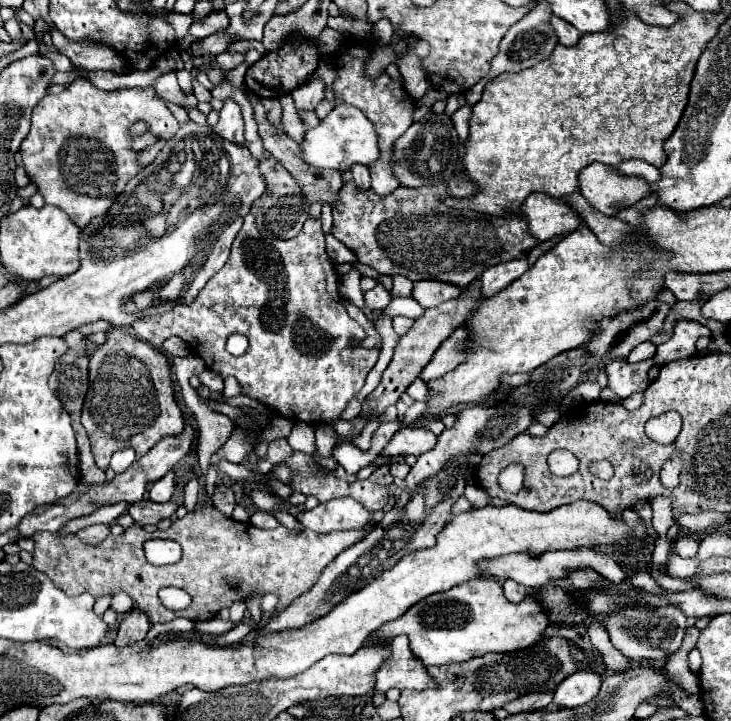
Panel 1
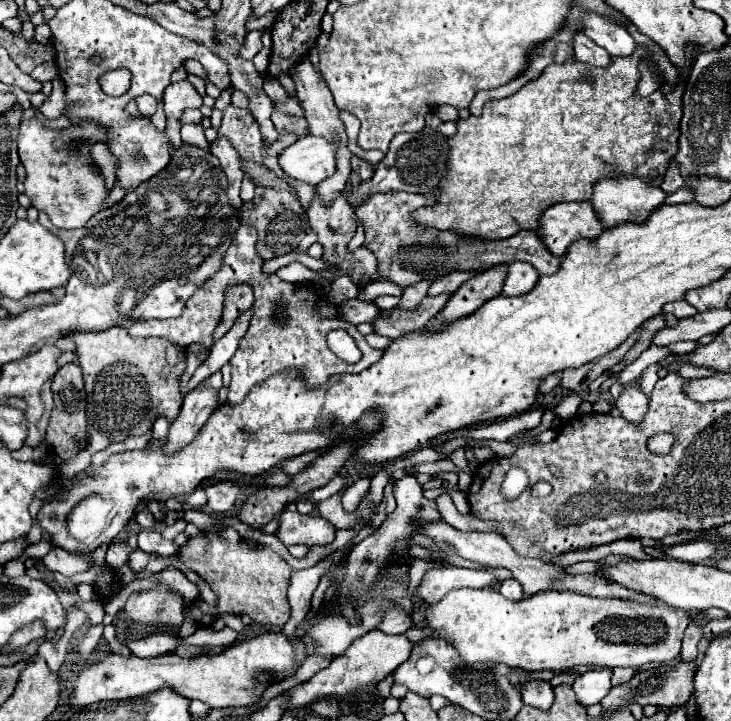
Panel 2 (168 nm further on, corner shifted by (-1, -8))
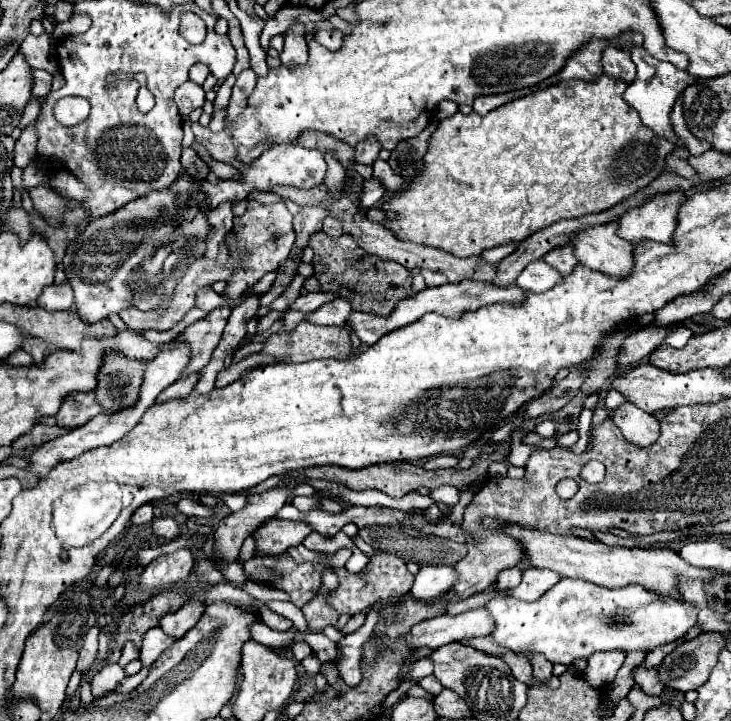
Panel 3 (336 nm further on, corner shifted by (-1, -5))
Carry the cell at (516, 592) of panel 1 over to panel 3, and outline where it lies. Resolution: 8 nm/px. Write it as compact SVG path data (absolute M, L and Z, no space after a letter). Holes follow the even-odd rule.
M518 567L504 569L504 571L500 571L500 575L498 575L496 587L502 589L502 591L504 591L504 589L514 589L514 587L520 585L520 577L522 577L522 573L520 573Z

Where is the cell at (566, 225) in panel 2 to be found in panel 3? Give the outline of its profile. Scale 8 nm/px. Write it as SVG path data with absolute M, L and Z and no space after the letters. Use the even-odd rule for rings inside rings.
M616 221L582 229L572 245L576 259L590 269L622 277L632 267L632 243L616 235Z

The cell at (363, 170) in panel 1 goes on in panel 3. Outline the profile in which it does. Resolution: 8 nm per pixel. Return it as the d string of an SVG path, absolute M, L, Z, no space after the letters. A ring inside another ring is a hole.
M372 139L372 141L362 141L362 143L358 143L356 147L356 163L362 163L362 165L372 165L376 159L378 159L378 151L382 149L380 145L378 145L378 141L376 139Z

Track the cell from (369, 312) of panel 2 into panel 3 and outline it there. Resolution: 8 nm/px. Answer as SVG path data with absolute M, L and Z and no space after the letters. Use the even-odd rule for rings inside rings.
M338 297L332 303L322 305L314 313L308 313L306 321L318 323L318 325L346 325L350 315L352 315L350 301L344 299L344 297Z

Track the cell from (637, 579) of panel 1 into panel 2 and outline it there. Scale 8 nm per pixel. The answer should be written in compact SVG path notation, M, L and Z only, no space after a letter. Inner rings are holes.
M442 566L430 568L420 584L420 596L424 596L426 604L436 604L456 588L486 588L494 584L496 578L484 570L468 570L458 566Z

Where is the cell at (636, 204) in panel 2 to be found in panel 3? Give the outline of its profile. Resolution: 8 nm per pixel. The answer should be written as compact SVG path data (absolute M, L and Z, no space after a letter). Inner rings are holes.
M668 191L668 193L656 193L648 197L642 205L636 205L628 209L620 219L618 219L618 235L624 237L626 241L642 241L642 239L652 239L652 241L670 241L672 239L672 229L676 229L676 207L680 201L686 201L682 191Z

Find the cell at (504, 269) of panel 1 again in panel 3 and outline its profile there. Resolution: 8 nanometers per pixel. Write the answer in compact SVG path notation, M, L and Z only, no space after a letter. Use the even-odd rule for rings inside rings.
M538 259L538 261L532 261L526 265L526 269L518 275L516 285L524 291L540 293L540 291L552 289L552 285L556 285L560 281L562 281L562 275L556 273L556 269L546 265L542 259Z

